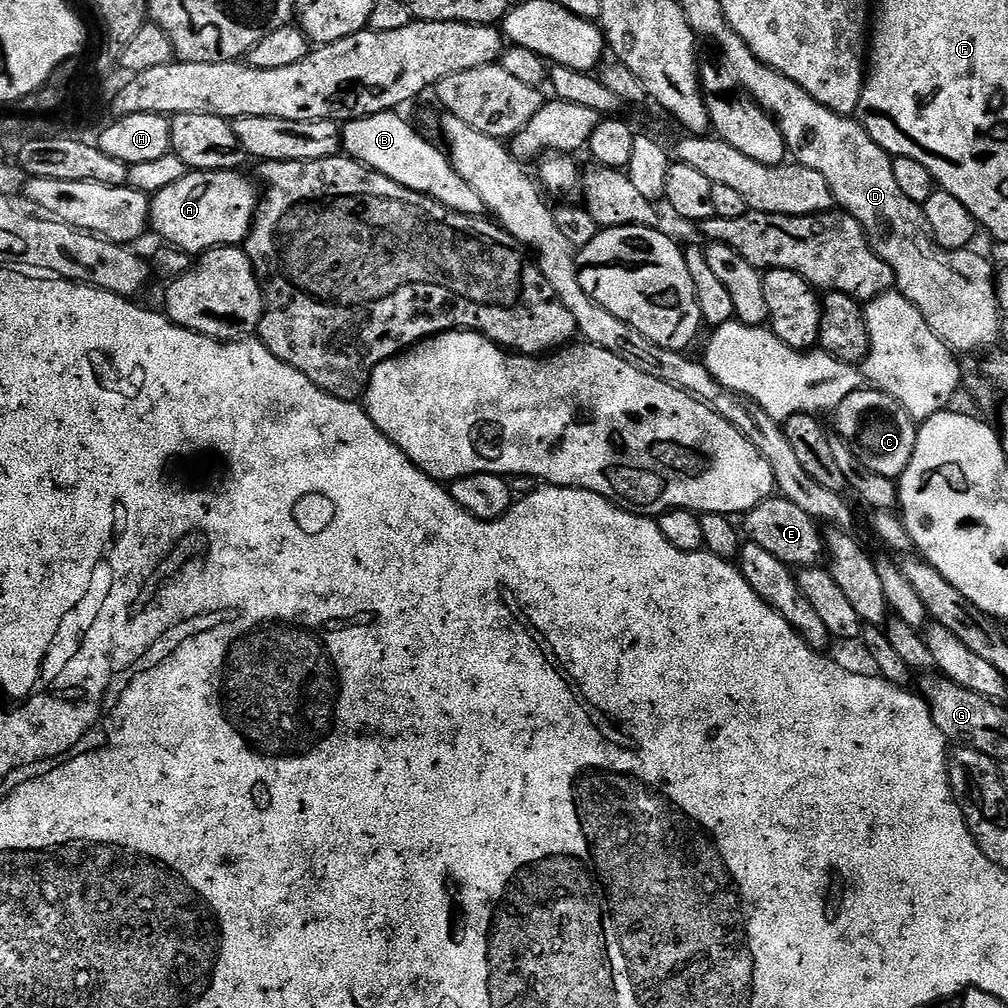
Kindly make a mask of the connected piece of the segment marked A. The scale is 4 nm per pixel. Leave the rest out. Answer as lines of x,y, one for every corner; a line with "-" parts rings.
240,170
188,171
174,186
166,186
166,190
158,190
151,197
148,206
151,231
156,231
165,245
182,248
189,254
243,245
252,228
258,203
257,185
252,185
244,174

